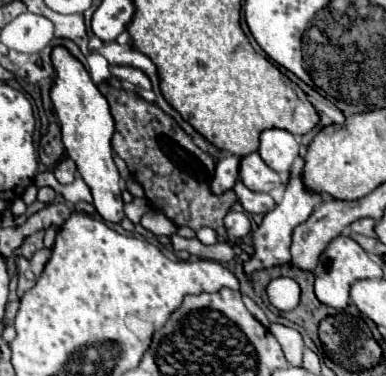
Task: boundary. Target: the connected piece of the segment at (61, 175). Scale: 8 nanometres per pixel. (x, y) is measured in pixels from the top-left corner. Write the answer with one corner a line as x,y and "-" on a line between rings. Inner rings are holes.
68,157
68,159
64,159
64,161
60,161
60,163
56,165
54,175
56,175
56,179
58,179
62,185
68,185
68,183
74,181
74,171
76,171
76,165
74,165
74,161

